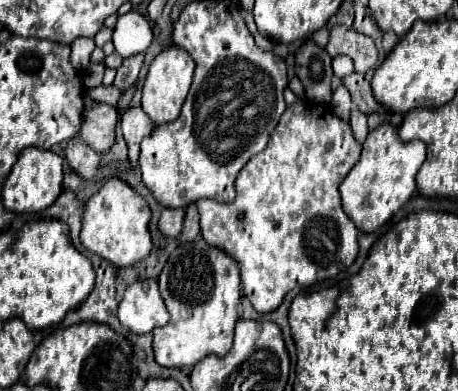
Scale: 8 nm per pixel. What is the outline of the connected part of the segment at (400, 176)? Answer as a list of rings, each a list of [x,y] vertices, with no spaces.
[[[389,122],[367,134],[359,162],[351,168],[339,186],[343,210],[347,210],[347,216],[361,232],[379,230],[415,194],[415,174],[423,162],[423,142],[403,142]]]

